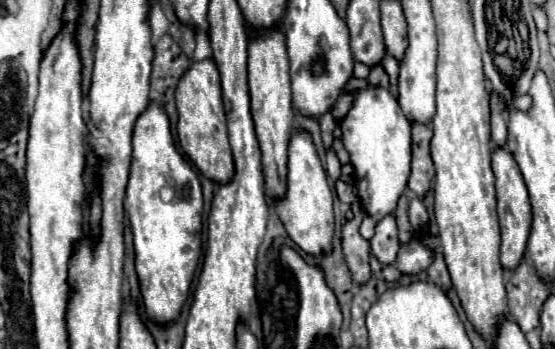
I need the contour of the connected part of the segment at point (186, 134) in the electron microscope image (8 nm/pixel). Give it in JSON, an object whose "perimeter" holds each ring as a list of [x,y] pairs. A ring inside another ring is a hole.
{"perimeter":[[[211,58],[195,62],[185,72],[185,76],[181,76],[181,84],[177,84],[175,98],[177,98],[177,110],[179,110],[177,134],[179,134],[181,148],[207,178],[221,184],[229,182],[235,166],[233,166],[233,156],[231,156],[231,148],[227,140],[227,116],[223,110],[219,70],[215,62]]]}

